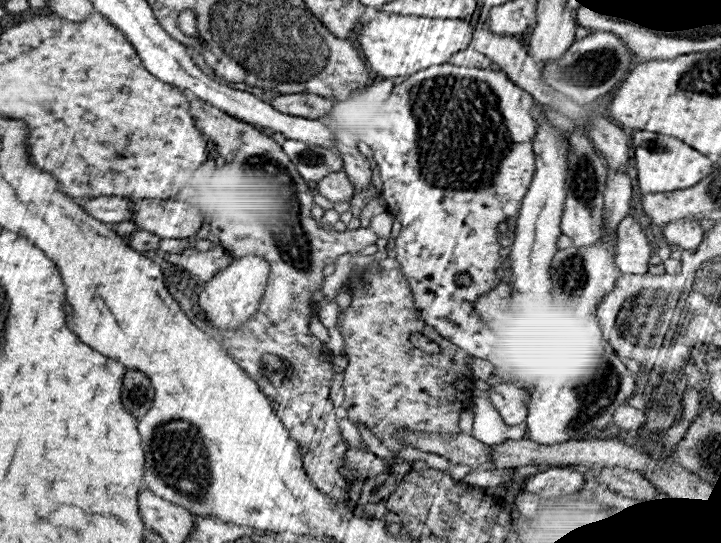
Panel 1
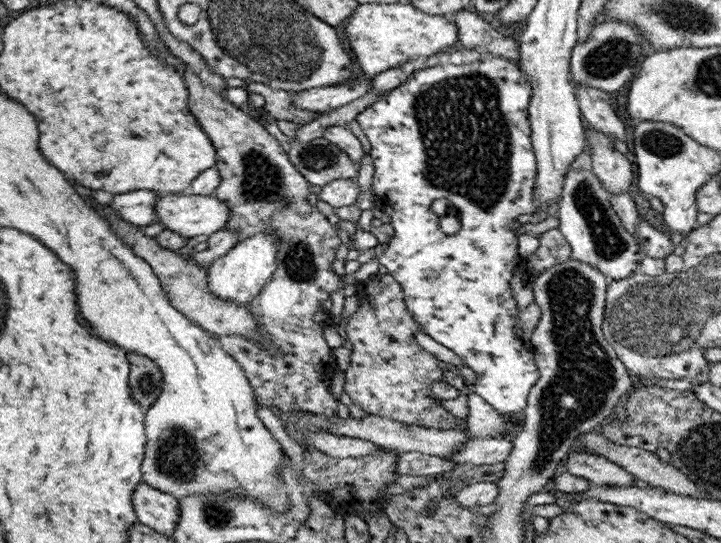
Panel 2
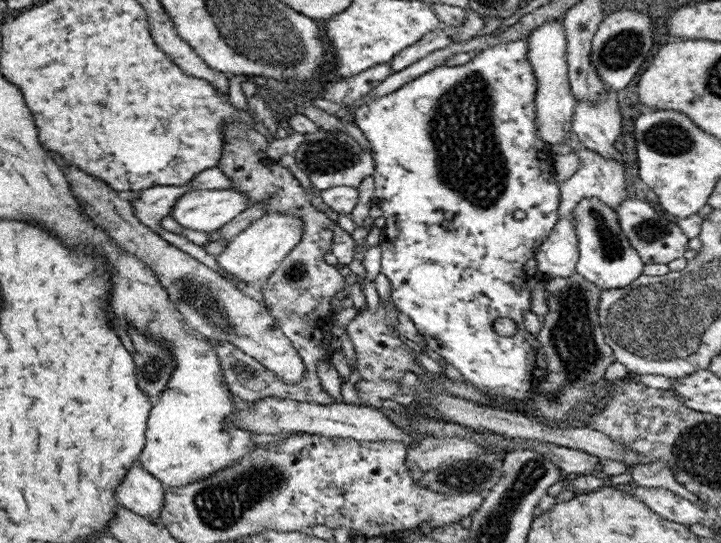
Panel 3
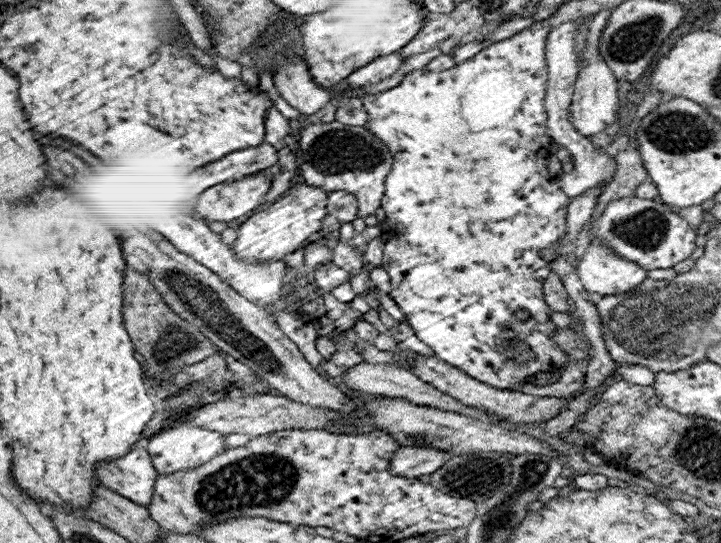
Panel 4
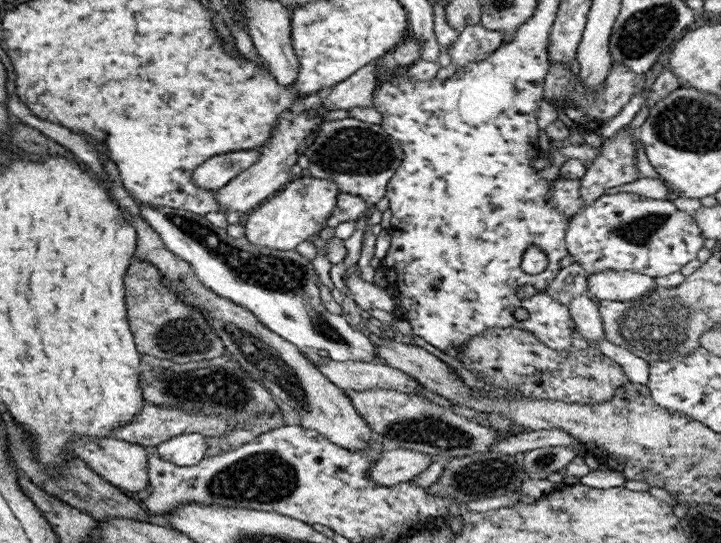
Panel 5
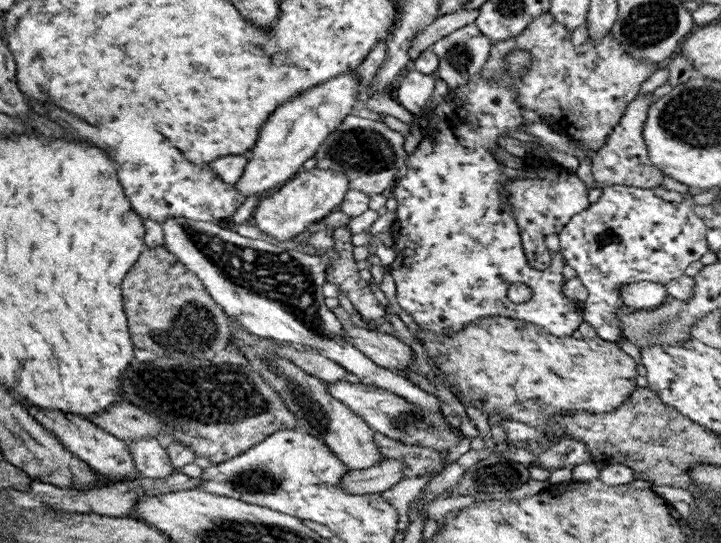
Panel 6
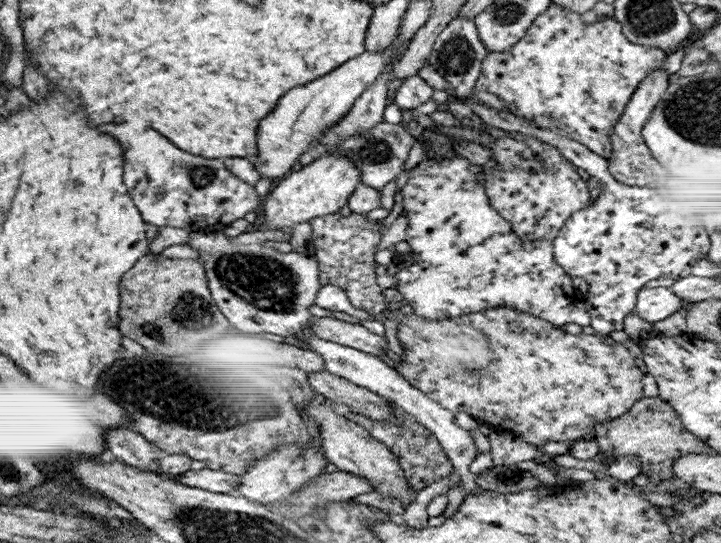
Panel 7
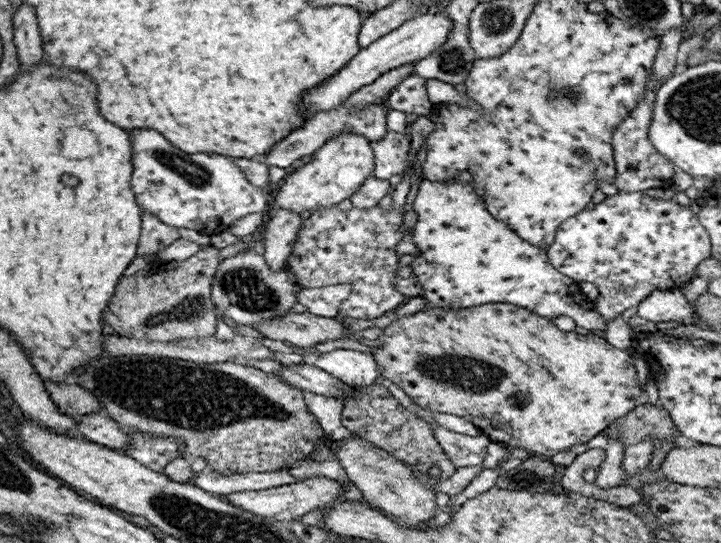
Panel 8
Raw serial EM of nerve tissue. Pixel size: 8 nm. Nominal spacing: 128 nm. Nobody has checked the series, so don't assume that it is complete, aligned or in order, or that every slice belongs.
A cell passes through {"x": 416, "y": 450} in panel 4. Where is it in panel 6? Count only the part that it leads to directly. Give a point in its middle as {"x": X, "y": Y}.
{"x": 385, "y": 474}

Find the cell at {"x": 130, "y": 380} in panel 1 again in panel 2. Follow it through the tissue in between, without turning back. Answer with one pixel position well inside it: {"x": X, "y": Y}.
{"x": 144, "y": 377}

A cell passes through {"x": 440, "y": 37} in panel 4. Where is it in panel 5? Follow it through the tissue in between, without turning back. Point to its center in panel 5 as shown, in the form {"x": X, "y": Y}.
{"x": 463, "y": 11}

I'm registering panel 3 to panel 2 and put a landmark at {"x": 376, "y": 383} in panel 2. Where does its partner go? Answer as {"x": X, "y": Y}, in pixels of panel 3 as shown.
{"x": 376, "y": 383}

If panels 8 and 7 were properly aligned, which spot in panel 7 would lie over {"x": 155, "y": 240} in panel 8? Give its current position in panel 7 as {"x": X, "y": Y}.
{"x": 155, "y": 240}

